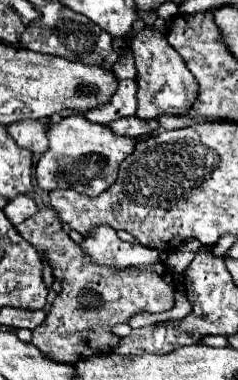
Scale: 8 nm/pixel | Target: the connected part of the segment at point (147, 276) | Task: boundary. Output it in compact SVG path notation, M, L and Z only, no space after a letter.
M41 207L39 213L17 225L17 231L37 249L41 257L49 261L55 279L61 279L63 285L43 323L31 329L31 343L49 357L75 363L77 359L85 359L95 353L109 353L117 349L119 343L119 337L109 331L113 325L127 323L131 315L141 311L159 313L175 305L173 275L165 267L151 265L143 269L113 269L107 265L95 265L91 257L63 231L63 223L53 207Z

